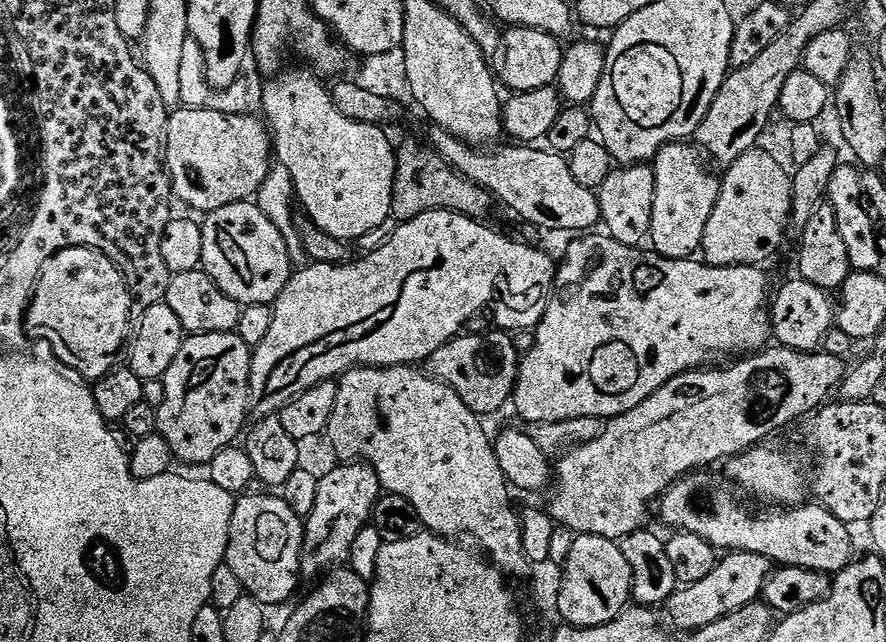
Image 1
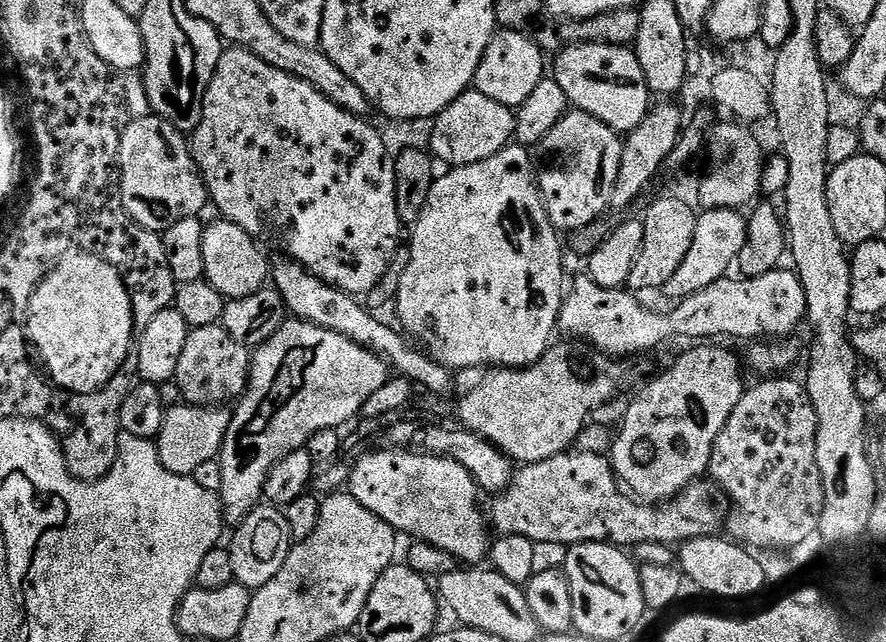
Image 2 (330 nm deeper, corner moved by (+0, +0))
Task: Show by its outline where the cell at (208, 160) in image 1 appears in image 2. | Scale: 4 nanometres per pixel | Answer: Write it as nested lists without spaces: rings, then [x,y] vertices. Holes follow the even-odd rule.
[[[149,114],[129,119],[121,136],[119,169],[121,200],[129,218],[152,232],[163,234],[170,226],[174,226],[174,222],[182,222],[182,218],[191,216],[199,217],[200,211],[209,207],[208,188],[196,168],[189,137],[160,116]]]

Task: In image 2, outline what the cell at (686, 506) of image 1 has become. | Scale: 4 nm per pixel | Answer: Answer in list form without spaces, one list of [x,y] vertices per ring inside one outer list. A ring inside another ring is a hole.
[[[569,450],[554,458],[546,458],[542,462],[517,467],[506,490],[495,493],[491,500],[490,524],[495,531],[497,528],[500,536],[525,536],[535,544],[554,543],[557,546],[574,544],[635,546],[644,542],[676,546],[699,536],[717,535],[727,525],[730,511],[723,488],[711,478],[690,482],[675,498],[657,503],[655,506],[641,502],[622,490],[607,455],[599,456],[593,452],[579,450]]]

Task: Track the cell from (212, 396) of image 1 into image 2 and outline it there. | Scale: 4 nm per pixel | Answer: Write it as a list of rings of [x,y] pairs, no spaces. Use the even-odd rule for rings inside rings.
[[[211,324],[189,331],[174,384],[175,387],[180,387],[180,392],[184,395],[181,397],[189,404],[220,406],[228,402],[224,400],[235,401],[244,395],[244,390],[248,387],[249,371],[249,349],[234,342],[234,338],[230,338],[230,334],[220,324]]]

